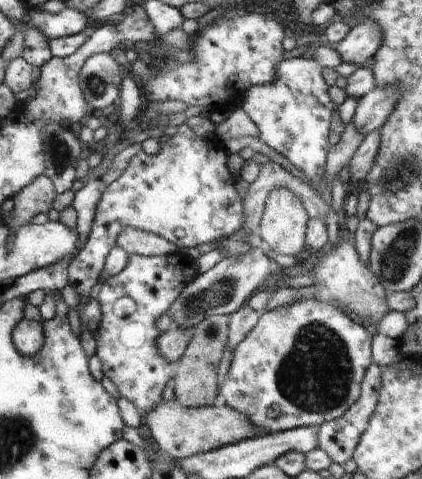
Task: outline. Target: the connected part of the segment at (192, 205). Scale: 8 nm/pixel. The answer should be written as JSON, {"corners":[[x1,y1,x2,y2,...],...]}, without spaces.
{"corners":[[175,134,162,141,161,150,155,155,149,155,140,150,130,158,122,175,105,188,103,196,96,206,94,220,87,242,78,256,68,266,68,282,79,295,76,306,78,313,84,310,86,302,92,296,92,287,100,282,106,256,115,247,120,232,124,228,134,228,150,234,158,234,179,248,196,248,220,238,228,238,234,232,244,227,244,204,242,196,236,192,234,184,228,180,226,172,226,150,212,139,203,139,196,134,192,137,186,134]]}

